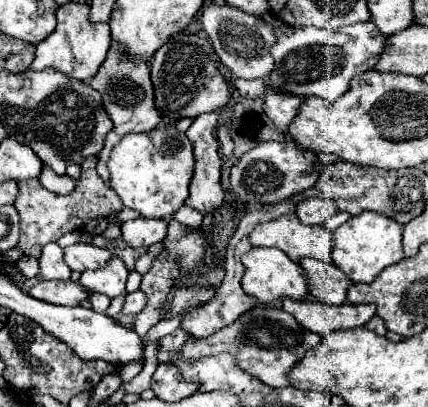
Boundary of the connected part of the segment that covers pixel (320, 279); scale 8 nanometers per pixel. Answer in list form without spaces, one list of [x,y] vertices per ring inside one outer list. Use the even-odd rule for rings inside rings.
[[[301,259],[299,265],[307,271],[309,293],[329,305],[341,305],[345,301],[347,289],[353,281],[337,265],[323,263],[317,259]]]

